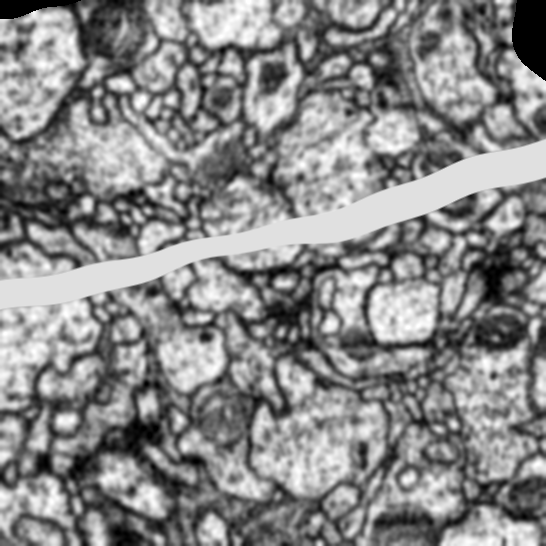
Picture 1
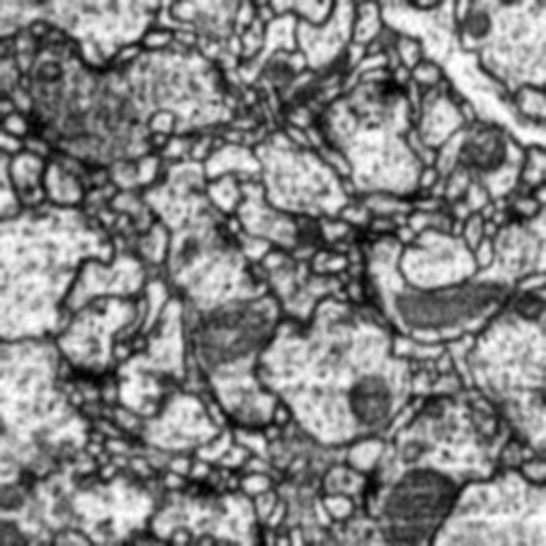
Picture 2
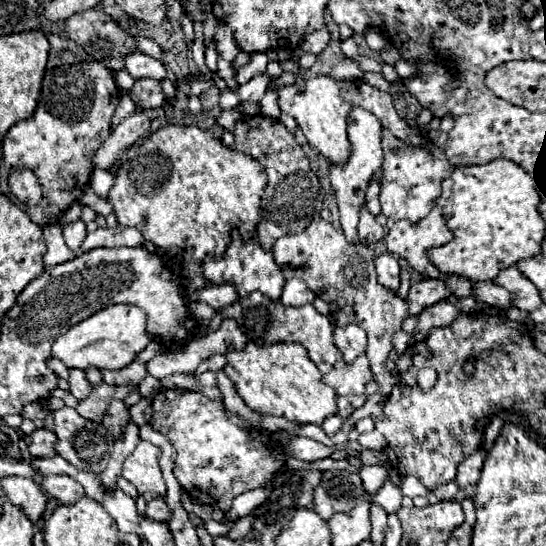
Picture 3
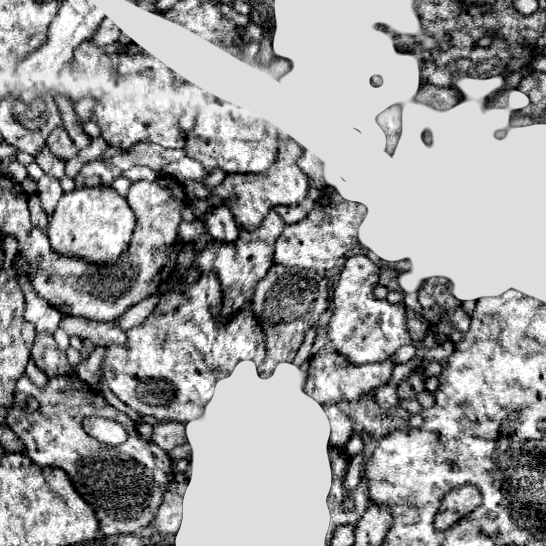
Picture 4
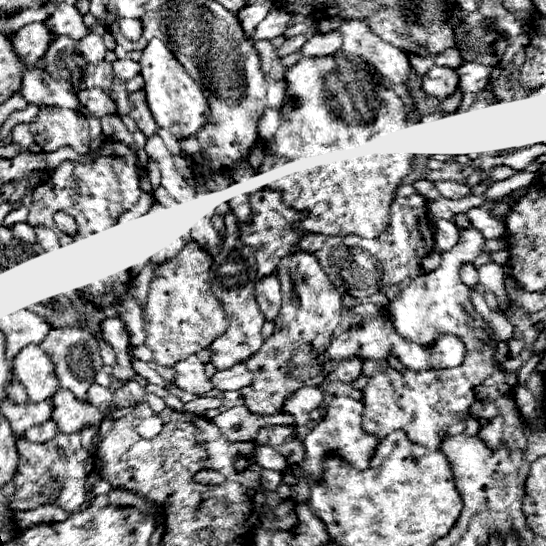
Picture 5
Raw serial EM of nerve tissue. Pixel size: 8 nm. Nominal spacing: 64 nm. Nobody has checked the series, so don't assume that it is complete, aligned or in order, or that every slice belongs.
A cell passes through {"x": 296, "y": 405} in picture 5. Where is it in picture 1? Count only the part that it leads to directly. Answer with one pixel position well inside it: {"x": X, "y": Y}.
{"x": 128, "y": 329}

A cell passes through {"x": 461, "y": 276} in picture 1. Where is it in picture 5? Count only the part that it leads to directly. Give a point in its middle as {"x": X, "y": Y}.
{"x": 123, "y": 69}

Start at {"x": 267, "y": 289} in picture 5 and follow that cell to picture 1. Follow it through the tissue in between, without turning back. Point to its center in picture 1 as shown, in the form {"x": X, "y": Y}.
{"x": 192, "y": 318}

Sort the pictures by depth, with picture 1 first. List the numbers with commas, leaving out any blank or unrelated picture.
1, 4, 2, 3, 5

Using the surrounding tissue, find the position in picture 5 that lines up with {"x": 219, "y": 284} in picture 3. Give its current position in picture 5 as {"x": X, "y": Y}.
{"x": 257, "y": 211}

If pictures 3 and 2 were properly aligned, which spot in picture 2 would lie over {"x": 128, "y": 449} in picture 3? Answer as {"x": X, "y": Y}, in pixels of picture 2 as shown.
{"x": 450, "y": 140}

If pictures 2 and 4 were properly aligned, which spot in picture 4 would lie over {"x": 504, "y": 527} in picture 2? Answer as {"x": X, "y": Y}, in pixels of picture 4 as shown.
{"x": 24, "y": 513}

